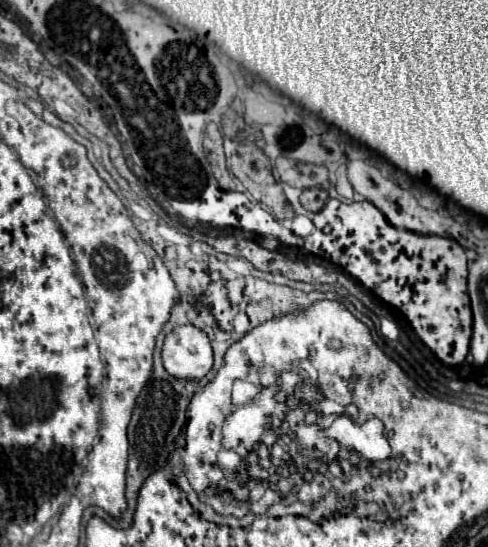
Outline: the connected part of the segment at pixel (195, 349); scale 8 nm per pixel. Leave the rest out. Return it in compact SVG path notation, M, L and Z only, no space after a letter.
M193 323L177 325L165 335L163 365L173 377L201 379L213 367L213 349L207 333Z

